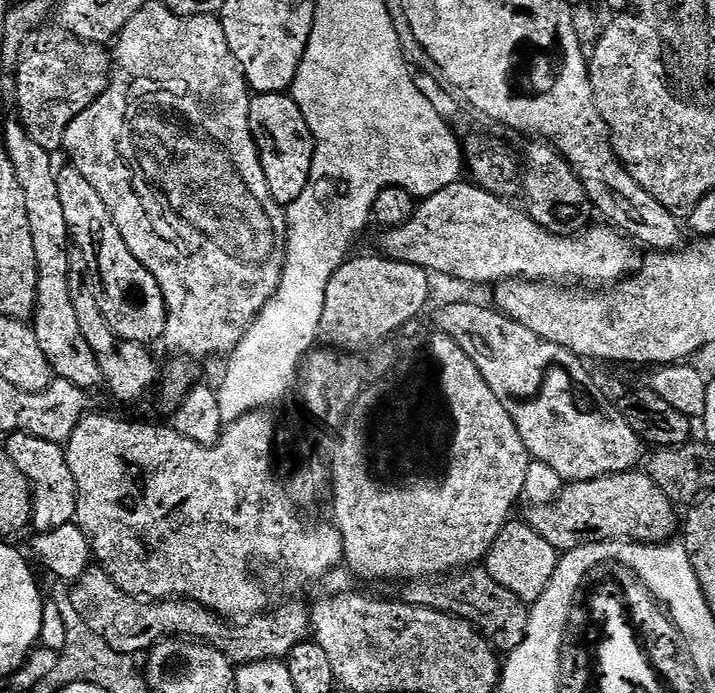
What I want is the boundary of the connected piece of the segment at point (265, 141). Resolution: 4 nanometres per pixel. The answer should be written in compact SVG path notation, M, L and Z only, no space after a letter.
M261 92L250 102L250 130L266 174L266 182L272 197L281 206L293 204L310 182L310 170L314 162L316 143L302 110L293 102L291 95L282 92Z

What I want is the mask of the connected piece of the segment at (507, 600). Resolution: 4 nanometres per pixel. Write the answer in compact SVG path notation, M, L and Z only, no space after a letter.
M469 566L447 574L410 580L403 588L403 603L460 616L480 631L497 653L513 652L526 636L529 605L520 600L518 594L510 594L506 586L498 586L498 582L490 578L487 567Z

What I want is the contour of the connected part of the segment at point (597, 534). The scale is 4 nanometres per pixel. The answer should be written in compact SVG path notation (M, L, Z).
M633 470L624 473L614 473L612 476L594 478L590 481L565 483L556 498L548 504L537 504L529 507L526 523L550 546L556 548L557 553L563 554L574 550L579 544L593 544L603 540L627 540L642 544L659 544L673 539L672 531L677 531L678 516L671 496L667 496L644 470Z

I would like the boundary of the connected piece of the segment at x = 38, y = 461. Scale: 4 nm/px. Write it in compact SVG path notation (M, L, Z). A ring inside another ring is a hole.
M14 432L7 437L6 451L14 466L28 479L32 489L31 527L37 533L58 530L76 519L76 487L74 474L70 474L68 453L61 445L46 442L46 438L34 438L25 432Z

